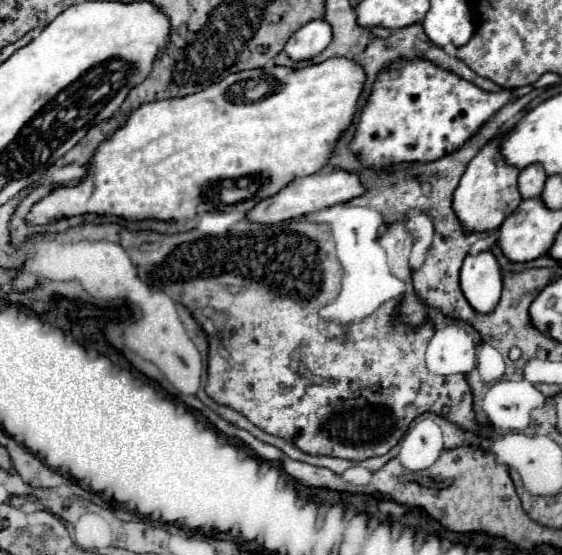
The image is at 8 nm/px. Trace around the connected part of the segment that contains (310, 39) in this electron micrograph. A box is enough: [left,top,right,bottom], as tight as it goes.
[284,19,332,61]

